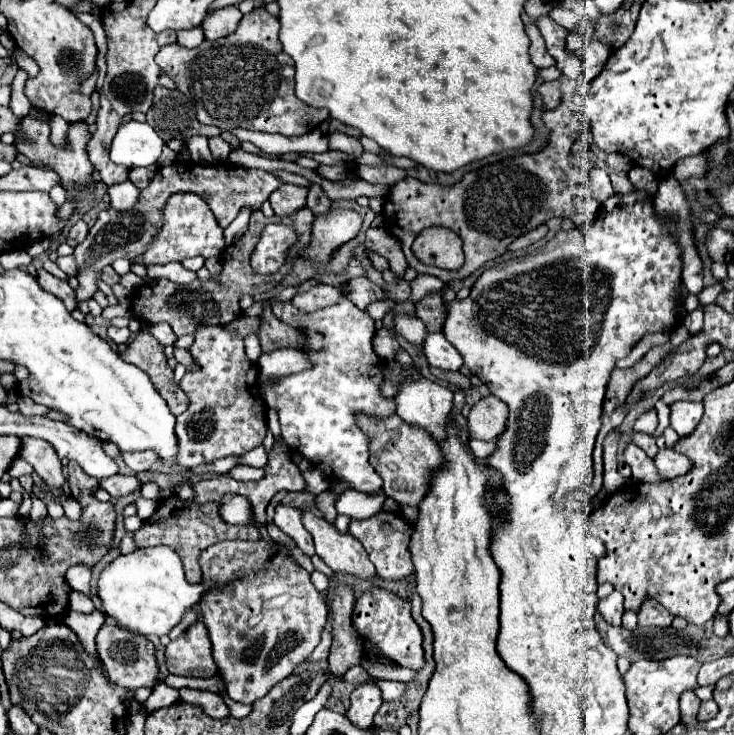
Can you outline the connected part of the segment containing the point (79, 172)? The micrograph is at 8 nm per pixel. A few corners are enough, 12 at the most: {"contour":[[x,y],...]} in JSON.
{"contour":[[27,116],[15,142],[31,164],[55,170],[67,192],[91,190],[89,126],[69,124],[51,142],[48,121]]}

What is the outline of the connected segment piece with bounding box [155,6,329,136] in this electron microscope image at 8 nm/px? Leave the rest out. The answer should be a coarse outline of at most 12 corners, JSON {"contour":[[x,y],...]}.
{"contour":[[263,6],[155,62],[197,120],[301,136],[329,110],[293,94]]}

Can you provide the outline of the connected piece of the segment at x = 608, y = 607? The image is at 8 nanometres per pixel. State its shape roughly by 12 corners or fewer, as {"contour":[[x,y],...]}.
{"contour":[[621,592],[597,602],[597,610],[611,626],[621,626]]}

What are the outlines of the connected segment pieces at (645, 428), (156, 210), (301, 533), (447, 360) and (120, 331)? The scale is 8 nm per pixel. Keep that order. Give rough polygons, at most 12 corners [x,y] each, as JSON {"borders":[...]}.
{"borders":[[[643,412],[635,422],[635,432],[653,434],[657,412]],[[231,162],[161,166],[127,212],[107,208],[75,248],[77,300],[117,258],[143,256],[171,192],[197,192],[227,228],[279,186]],[[279,504],[275,526],[295,546],[315,556],[313,538],[301,524],[301,512]],[[437,332],[429,334],[423,354],[431,366],[459,370],[463,358]],[[109,326],[107,336],[115,344],[125,344],[129,328]]]}

